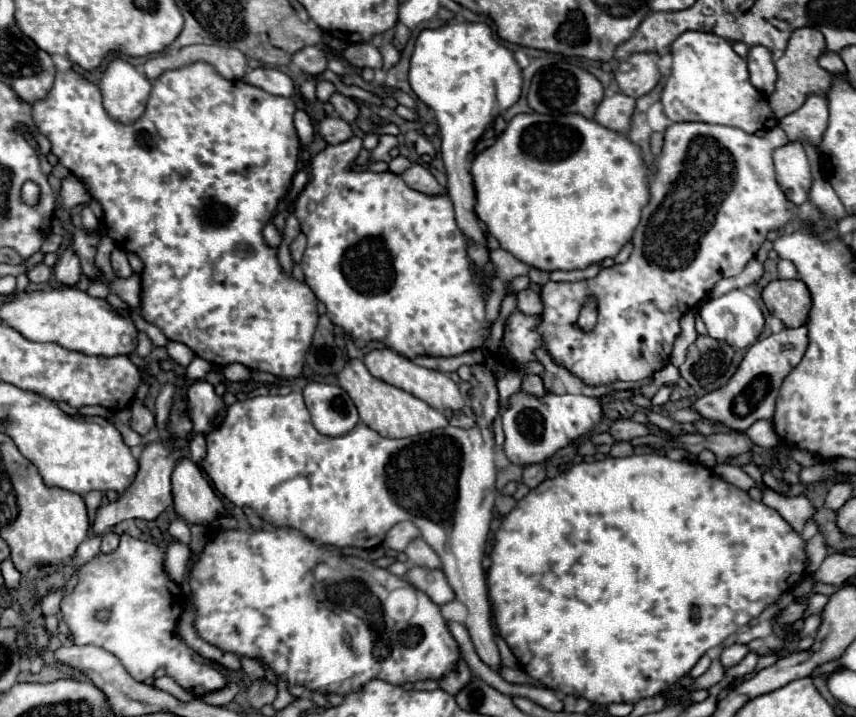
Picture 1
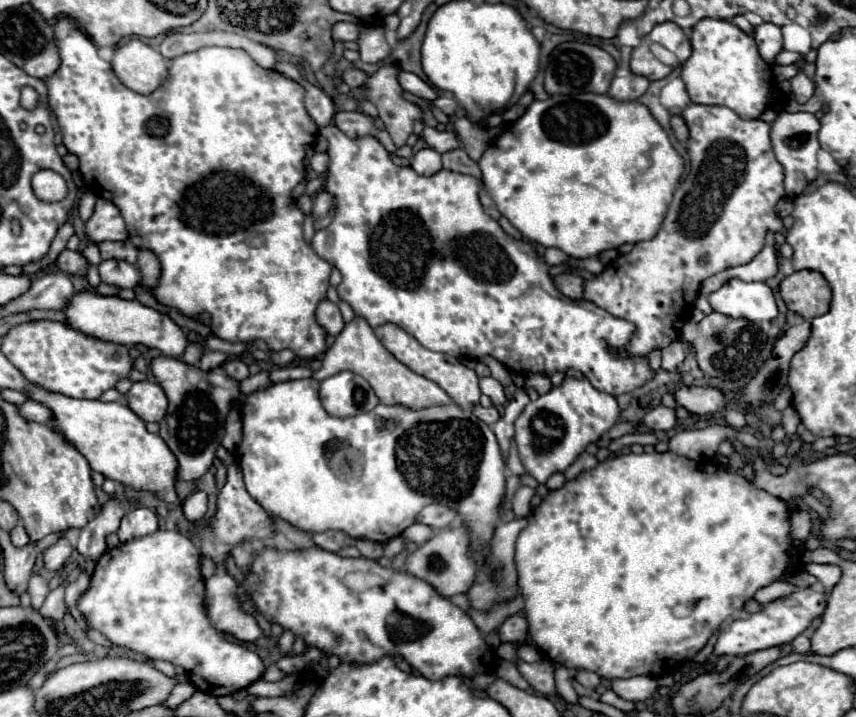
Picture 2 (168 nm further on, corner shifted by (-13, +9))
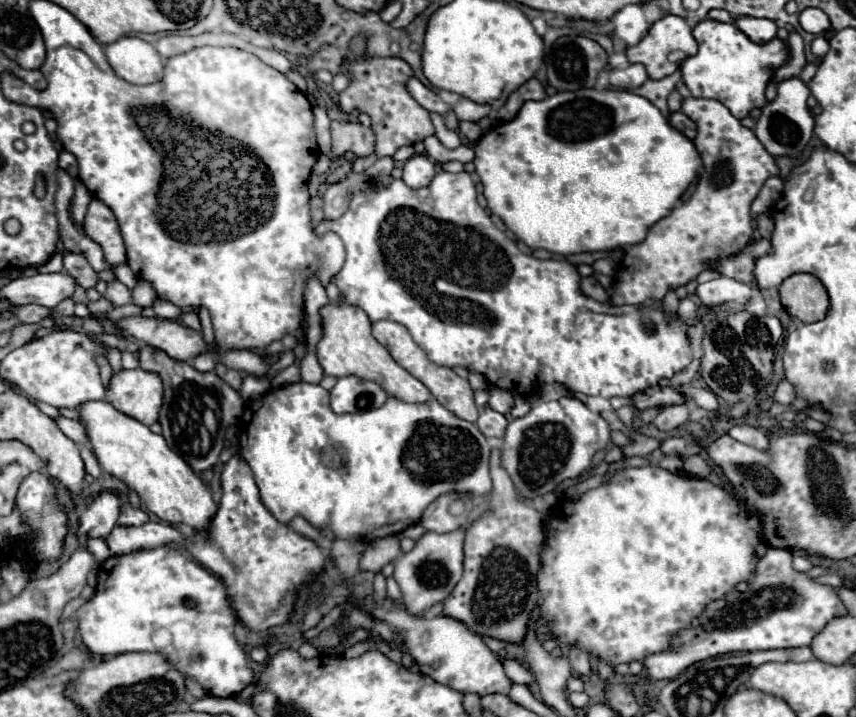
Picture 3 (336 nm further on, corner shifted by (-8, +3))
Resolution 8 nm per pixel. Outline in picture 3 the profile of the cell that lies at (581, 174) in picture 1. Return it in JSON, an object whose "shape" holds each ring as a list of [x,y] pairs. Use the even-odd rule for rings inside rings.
{"shape":[[[595,88],[557,92],[539,102],[529,100],[515,120],[497,124],[477,140],[473,162],[489,210],[529,248],[543,248],[561,256],[643,242],[647,230],[671,214],[673,204],[701,166],[693,142],[673,130],[649,100],[623,90],[599,92]],[[615,128],[623,128],[623,152],[617,152],[615,142],[611,142]]]}

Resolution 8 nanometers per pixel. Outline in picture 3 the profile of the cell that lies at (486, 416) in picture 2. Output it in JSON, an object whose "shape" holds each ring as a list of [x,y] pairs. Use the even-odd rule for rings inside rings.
{"shape":[[[487,406],[487,408],[479,414],[477,426],[479,426],[479,430],[481,430],[487,438],[491,438],[491,436],[501,438],[503,432],[505,432],[505,428],[507,428],[507,420],[505,420],[503,414],[499,414],[499,412],[495,412],[495,410],[491,410],[491,408]]]}

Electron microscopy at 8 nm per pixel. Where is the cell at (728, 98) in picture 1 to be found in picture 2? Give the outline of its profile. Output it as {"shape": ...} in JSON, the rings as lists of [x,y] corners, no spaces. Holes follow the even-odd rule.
{"shape":[[[702,18],[694,26],[690,40],[692,56],[682,66],[682,80],[692,102],[728,106],[740,118],[758,118],[772,104],[772,66],[760,56],[752,36],[728,20]]]}

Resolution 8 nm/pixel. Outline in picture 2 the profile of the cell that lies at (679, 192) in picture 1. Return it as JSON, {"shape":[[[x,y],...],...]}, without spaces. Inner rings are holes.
{"shape":[[[688,104],[682,116],[690,128],[688,156],[692,160],[692,168],[678,184],[660,232],[648,242],[636,242],[628,254],[620,254],[600,276],[594,276],[584,284],[586,300],[618,318],[636,322],[638,330],[628,344],[628,352],[634,356],[646,356],[650,350],[666,348],[672,340],[676,340],[682,324],[690,318],[702,280],[718,274],[720,270],[752,262],[764,246],[766,232],[782,230],[782,220],[778,218],[774,206],[786,196],[782,184],[784,170],[772,152],[768,138],[770,124],[762,120],[744,120],[726,106],[706,104]]]}

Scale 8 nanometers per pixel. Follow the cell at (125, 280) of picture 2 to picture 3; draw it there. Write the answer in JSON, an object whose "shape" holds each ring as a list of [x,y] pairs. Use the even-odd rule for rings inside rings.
{"shape":[[[111,280],[107,282],[107,292],[105,298],[113,304],[113,306],[123,306],[131,302],[131,292],[127,290],[127,286],[123,286],[119,280]]]}

